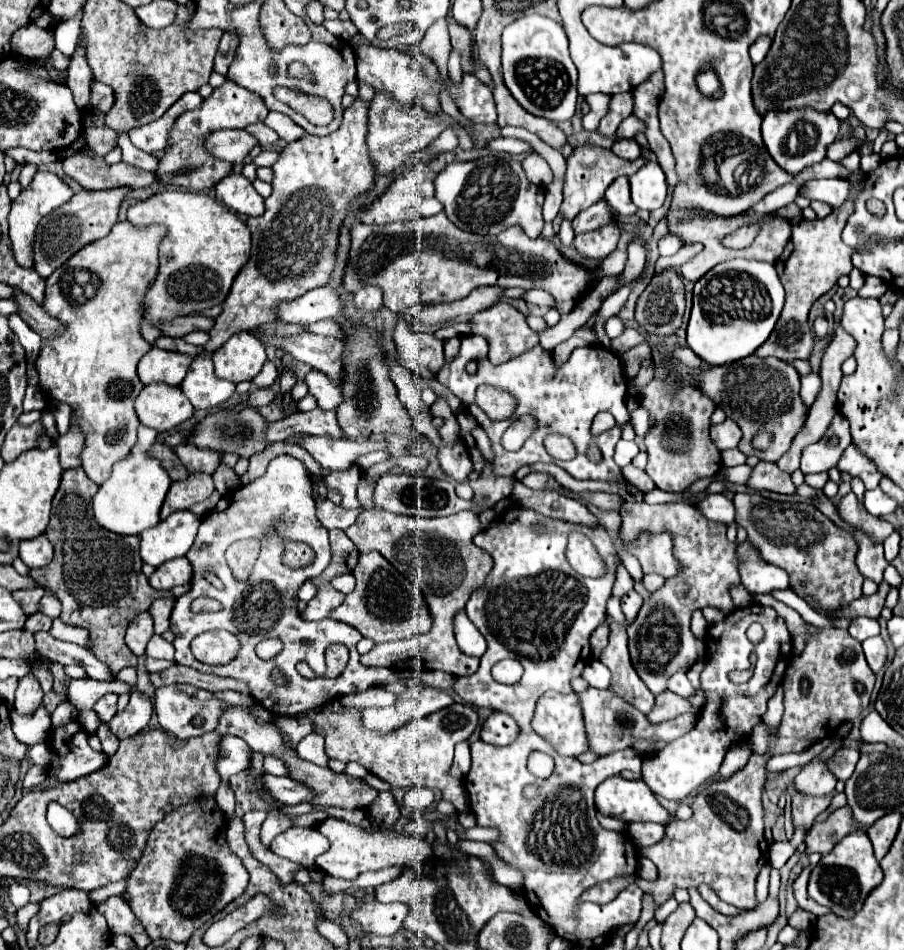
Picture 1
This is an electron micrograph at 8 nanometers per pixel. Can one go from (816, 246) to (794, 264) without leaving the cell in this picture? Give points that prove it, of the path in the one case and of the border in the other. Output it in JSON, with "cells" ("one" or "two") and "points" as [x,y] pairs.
{"cells":"one","points":[[802,256]]}

